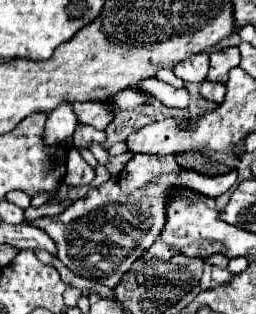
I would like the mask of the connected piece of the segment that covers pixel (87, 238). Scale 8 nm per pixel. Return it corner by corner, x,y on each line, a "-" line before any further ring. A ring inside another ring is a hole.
182,170
180,174
168,174
168,178
160,178
160,182
152,182
146,190
138,190
136,194
126,196
116,178
92,188
86,198
76,200
58,216
46,216
30,222
32,226
40,226
48,234
52,234
58,246
60,262
70,268
74,274
80,274
88,280
100,282
108,288
114,288
122,274
130,268
130,264
146,252
156,234
164,228
164,198
170,188
188,186
200,194
208,194
210,198
218,198
236,182
236,170
222,176
204,176
192,170

